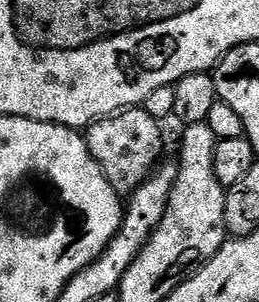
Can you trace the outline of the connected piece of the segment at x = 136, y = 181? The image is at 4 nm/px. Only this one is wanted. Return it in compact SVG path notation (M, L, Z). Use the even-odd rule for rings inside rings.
M139 106L117 112L114 116L106 116L103 120L95 120L85 129L88 150L119 197L128 198L132 195L163 159L162 128L159 121L146 113L145 107Z

